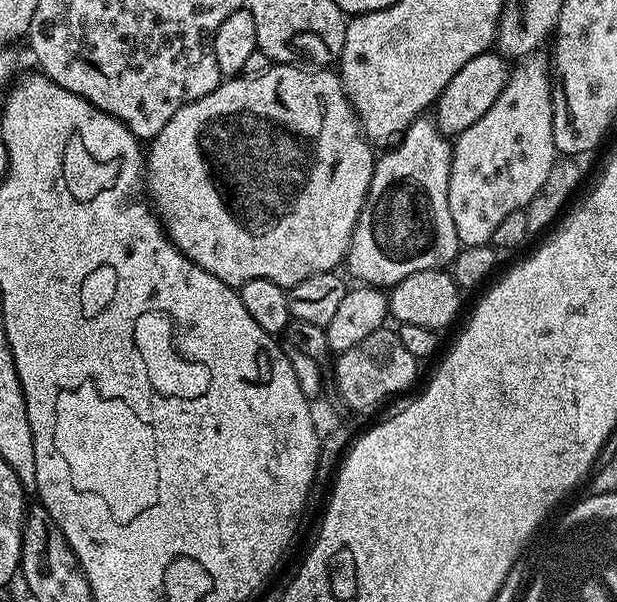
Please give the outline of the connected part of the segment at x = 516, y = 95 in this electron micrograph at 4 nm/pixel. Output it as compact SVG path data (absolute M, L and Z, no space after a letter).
M533 53L517 62L511 68L498 101L470 125L452 143L452 164L448 204L450 217L454 217L454 229L461 244L466 247L482 247L492 242L494 229L509 213L523 211L538 189L546 182L550 171L557 163L558 152L554 145L554 121L552 120L552 73L547 58L539 59Z

